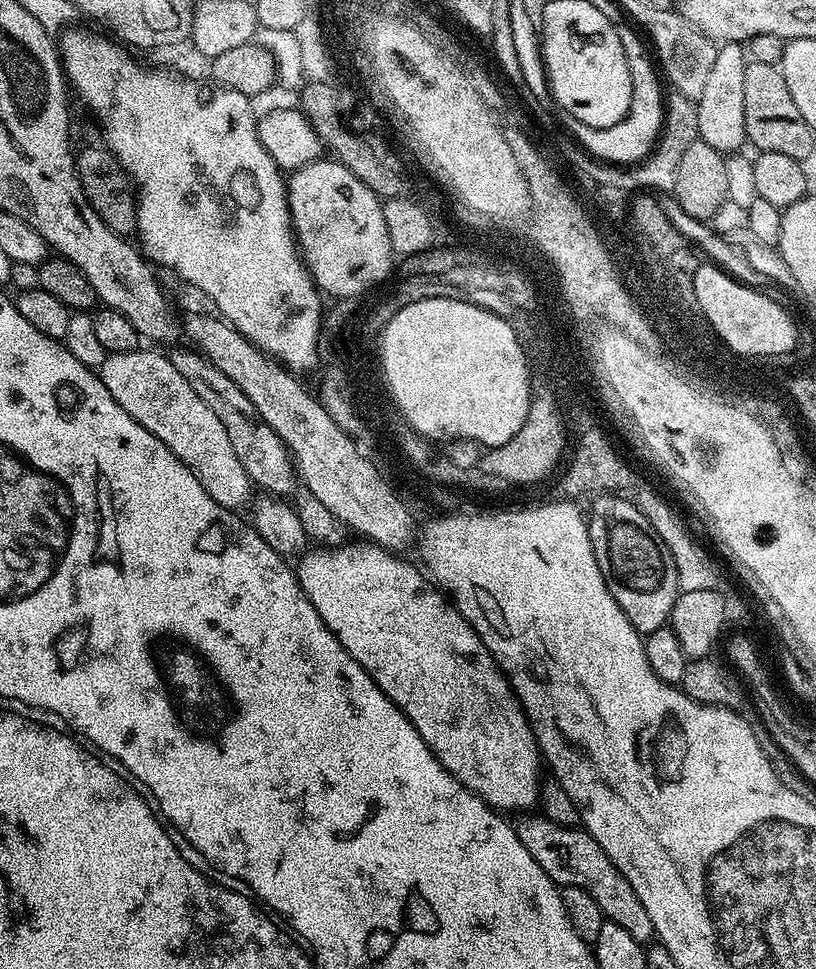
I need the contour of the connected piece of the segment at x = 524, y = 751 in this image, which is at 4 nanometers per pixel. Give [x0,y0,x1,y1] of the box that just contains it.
[295,542,542,814]

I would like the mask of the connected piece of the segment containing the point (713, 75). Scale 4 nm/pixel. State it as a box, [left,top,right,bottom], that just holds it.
[696,43,746,154]

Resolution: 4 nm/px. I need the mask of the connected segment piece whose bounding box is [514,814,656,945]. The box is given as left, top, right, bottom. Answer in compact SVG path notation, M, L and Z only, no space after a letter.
M528 814L515 821L514 827L522 846L530 850L534 862L546 870L546 874L558 886L584 888L598 906L602 906L605 917L611 923L622 926L639 944L647 945L656 935L654 922L650 922L650 914L646 914L646 906L634 894L634 886L622 878L622 874L610 862L606 850L594 842L594 838L583 827L564 828L552 822L543 814Z

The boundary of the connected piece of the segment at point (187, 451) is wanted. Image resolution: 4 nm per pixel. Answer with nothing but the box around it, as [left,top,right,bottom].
[98,351,254,510]

